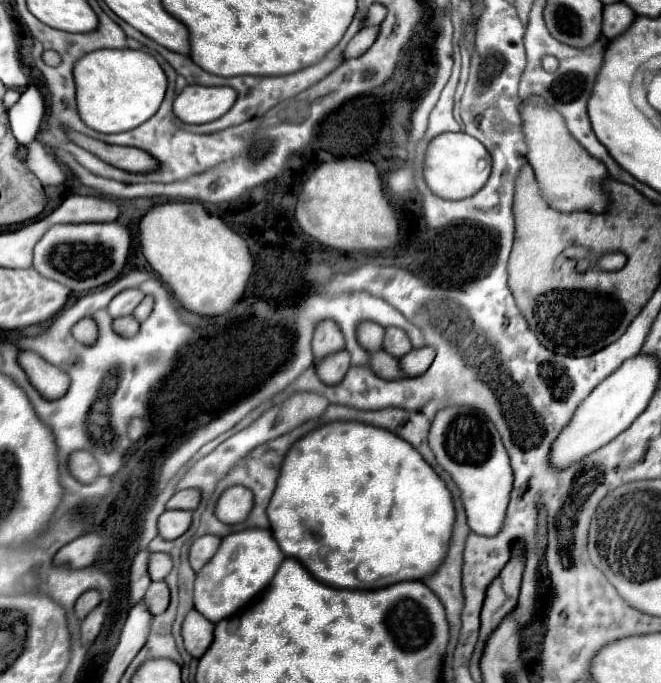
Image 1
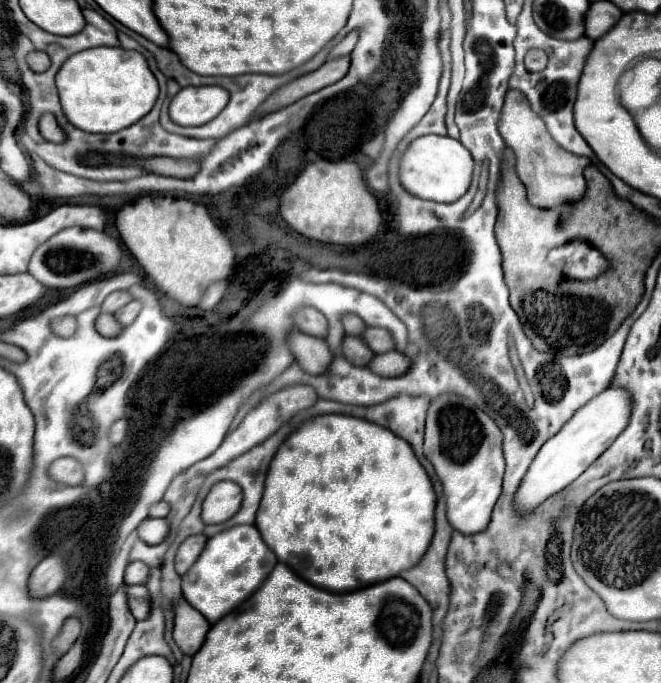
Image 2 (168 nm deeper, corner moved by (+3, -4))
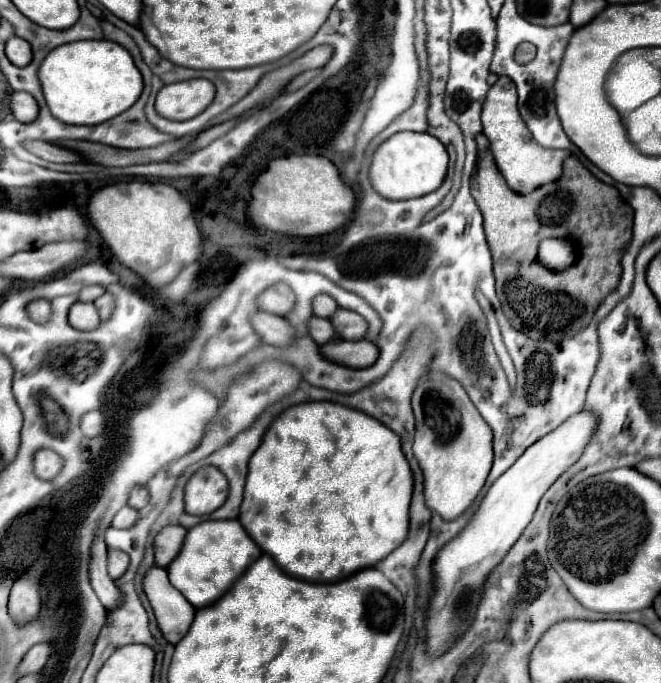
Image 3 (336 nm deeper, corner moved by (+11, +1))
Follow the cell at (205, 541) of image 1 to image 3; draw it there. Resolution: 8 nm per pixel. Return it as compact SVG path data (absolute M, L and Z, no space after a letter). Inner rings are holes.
M165 526L153 540L155 550L155 564L161 564L161 568L167 568L167 564L177 556L181 550L181 544L185 540L187 528L183 526Z

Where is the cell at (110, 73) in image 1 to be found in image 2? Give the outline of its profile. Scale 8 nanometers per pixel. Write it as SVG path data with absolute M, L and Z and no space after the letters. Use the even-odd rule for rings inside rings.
M93 47L75 53L59 69L55 81L65 117L87 133L117 133L143 119L159 97L159 83L145 57L121 47Z

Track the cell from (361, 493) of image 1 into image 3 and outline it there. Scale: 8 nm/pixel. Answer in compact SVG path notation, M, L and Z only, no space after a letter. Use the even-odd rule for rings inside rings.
M303 402L303 404L289 406L271 422L271 426L267 428L267 432L263 436L261 446L253 452L247 466L249 466L249 472L247 472L239 522L245 528L245 532L255 540L255 544L265 554L273 556L277 566L293 578L311 580L311 582L345 580L353 572L377 564L393 548L397 548L397 544L401 544L401 540L405 540L405 532L409 528L409 492L413 492L413 476L411 476L409 464L401 452L401 442L397 440L397 434L393 430L385 428L385 424L381 424L373 416L365 416L365 412L357 412L355 408L347 408L347 406L335 404L335 402Z

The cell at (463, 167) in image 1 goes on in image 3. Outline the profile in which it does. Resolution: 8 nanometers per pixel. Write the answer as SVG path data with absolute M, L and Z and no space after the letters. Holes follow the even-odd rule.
M397 132L375 150L369 166L369 182L371 188L387 200L419 198L441 186L447 166L449 154L435 136L427 132Z

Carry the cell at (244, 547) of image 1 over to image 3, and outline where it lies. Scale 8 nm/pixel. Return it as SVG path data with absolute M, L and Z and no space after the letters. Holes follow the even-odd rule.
M205 520L187 530L181 552L167 566L167 574L169 582L187 598L189 604L203 608L205 604L219 600L229 590L229 584L233 584L233 580L237 580L237 576L241 576L257 556L261 556L261 550L253 540L249 540L249 534L241 528L239 520Z

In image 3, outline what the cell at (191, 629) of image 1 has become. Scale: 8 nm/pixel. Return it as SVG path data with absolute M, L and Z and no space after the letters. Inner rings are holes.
M151 566L143 578L143 592L155 612L157 626L167 642L177 644L193 622L195 608L177 592L167 578L165 568Z

